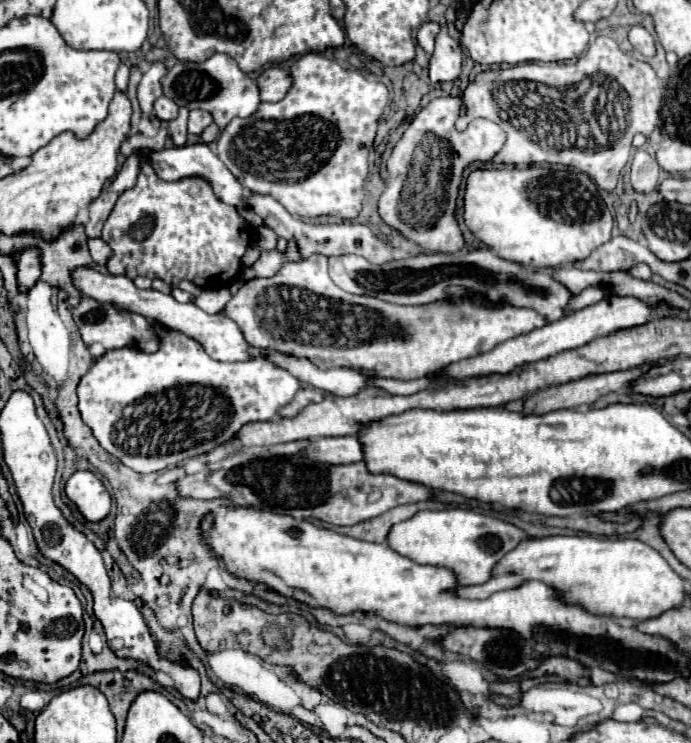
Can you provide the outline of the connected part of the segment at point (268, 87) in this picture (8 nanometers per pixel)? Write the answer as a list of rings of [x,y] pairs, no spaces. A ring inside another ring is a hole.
[[[271,66],[259,74],[257,84],[259,84],[259,96],[263,96],[263,102],[279,102],[289,90],[291,78],[285,68]]]

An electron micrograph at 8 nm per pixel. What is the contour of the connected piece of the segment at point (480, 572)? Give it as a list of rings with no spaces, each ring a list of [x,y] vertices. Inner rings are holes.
[[[449,508],[449,510],[423,510],[411,516],[409,520],[393,524],[391,532],[387,534],[387,546],[405,558],[411,558],[417,564],[431,564],[455,572],[455,576],[459,576],[459,584],[483,584],[491,578],[493,564],[499,558],[503,558],[507,552],[511,552],[523,538],[529,536],[523,530],[499,518],[483,516],[465,508]]]

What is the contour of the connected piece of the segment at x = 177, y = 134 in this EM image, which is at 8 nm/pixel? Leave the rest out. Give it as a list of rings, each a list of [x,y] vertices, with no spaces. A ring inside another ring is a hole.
[[[179,108],[179,116],[175,120],[169,122],[169,134],[175,146],[183,146],[185,138],[187,138],[187,116],[189,110],[187,108]]]

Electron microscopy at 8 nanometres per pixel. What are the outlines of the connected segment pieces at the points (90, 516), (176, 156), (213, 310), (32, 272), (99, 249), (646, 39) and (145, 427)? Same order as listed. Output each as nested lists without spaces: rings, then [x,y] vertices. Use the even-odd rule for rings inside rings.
[[[89,470],[75,472],[65,482],[65,494],[89,522],[103,520],[111,510],[109,492],[105,490],[103,482]]]
[[[195,144],[195,146],[183,146],[183,148],[169,148],[169,150],[157,150],[149,154],[155,172],[167,180],[167,182],[175,182],[175,180],[183,180],[187,176],[199,176],[203,180],[207,180],[215,192],[215,196],[219,200],[223,200],[225,204],[231,206],[245,206],[245,200],[249,196],[249,192],[239,184],[239,180],[235,180],[235,176],[231,176],[231,172],[225,168],[225,164],[209,150],[207,144]]]
[[[205,288],[199,296],[193,298],[193,304],[205,310],[207,314],[217,314],[229,300],[231,294],[227,288]]]
[[[35,248],[21,252],[19,262],[17,262],[17,288],[19,288],[19,292],[29,292],[35,286],[39,274],[41,274],[39,252]]]
[[[101,238],[89,240],[89,252],[91,252],[91,258],[95,260],[95,264],[99,264],[99,266],[105,266],[105,262],[111,258],[111,246]]]
[[[633,26],[629,30],[629,42],[633,44],[635,50],[639,50],[645,58],[655,56],[655,38],[643,28],[643,26]]]
[[[167,332],[167,336],[163,336],[163,344],[159,344],[159,352],[139,352],[139,348],[113,348],[113,350],[107,350],[99,360],[95,360],[95,364],[91,366],[91,370],[79,380],[79,386],[77,386],[77,398],[79,398],[79,412],[81,412],[81,418],[83,422],[91,428],[93,436],[97,438],[97,442],[111,454],[115,456],[121,464],[133,468],[135,472],[141,472],[141,474],[149,474],[149,472],[159,472],[159,470],[165,470],[165,468],[173,468],[177,466],[177,462],[183,462],[187,458],[193,458],[193,456],[199,456],[199,454],[205,454],[205,452],[211,452],[213,448],[225,444],[227,440],[233,438],[233,434],[239,432],[239,428],[247,422],[265,422],[265,420],[273,420],[275,412],[285,406],[287,402],[293,400],[295,392],[299,390],[299,380],[295,376],[291,376],[285,368],[275,368],[275,364],[271,364],[271,360],[263,360],[263,356],[255,356],[255,360],[243,360],[243,362],[217,362],[217,360],[211,360],[205,350],[189,336],[181,334],[181,332]]]

